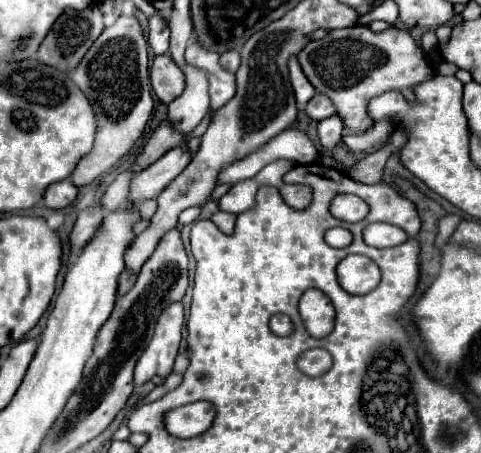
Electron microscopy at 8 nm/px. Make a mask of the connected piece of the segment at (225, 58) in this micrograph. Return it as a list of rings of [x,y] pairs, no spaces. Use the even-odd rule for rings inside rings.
[[[226,51],[220,55],[220,65],[230,71],[230,73],[236,73],[238,67],[240,67],[240,53],[238,51]]]

